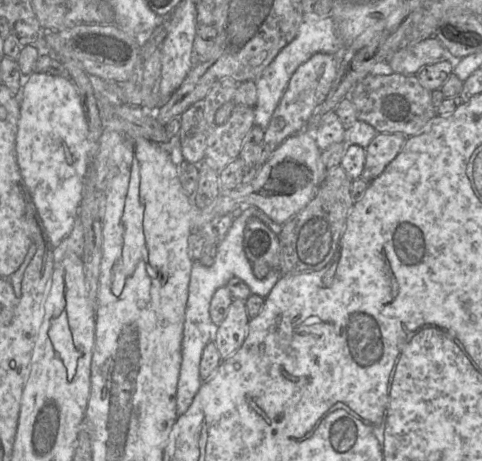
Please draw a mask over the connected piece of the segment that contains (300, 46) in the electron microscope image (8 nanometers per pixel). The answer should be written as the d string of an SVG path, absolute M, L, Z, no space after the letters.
M304 13L301 24L294 39L288 43L263 70L256 79L257 102L254 107L255 125L266 129L277 108L289 81L296 69L315 53L326 53L341 59L344 44L339 38L334 20L330 16L319 16L315 13Z

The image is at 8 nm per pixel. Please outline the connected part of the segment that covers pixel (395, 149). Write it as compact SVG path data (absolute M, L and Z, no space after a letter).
M378 133L365 149L365 166L360 178L371 182L380 176L399 154L406 140L403 134Z

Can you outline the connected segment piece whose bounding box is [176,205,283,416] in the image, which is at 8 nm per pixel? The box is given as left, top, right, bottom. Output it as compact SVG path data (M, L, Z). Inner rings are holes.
M240 205L242 215L235 218L227 234L218 243L218 251L214 263L210 267L194 261L191 269L190 282L188 286L188 299L185 310L185 321L181 344L181 364L177 383L177 416L183 415L190 407L196 393L202 384L200 377L200 362L203 350L209 342L214 341L215 327L210 318L210 302L215 291L226 286L228 281L237 277L243 280L250 288L252 294L265 298L269 295L282 274L279 269L271 269L263 279L258 279L253 273L253 265L246 256L244 250L244 229L251 217L261 219L276 235L282 231L281 224L274 222L266 214L252 205Z

